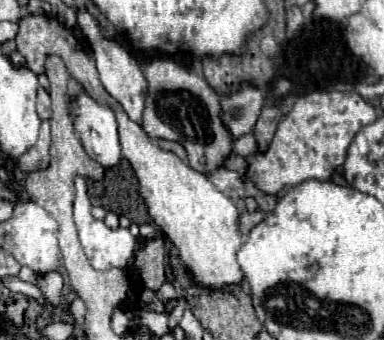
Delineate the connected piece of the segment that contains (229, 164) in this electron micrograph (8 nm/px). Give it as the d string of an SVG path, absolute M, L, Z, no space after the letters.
M230 154L230 156L224 160L224 166L226 166L228 170L236 170L236 172L244 174L246 168L248 168L248 162L246 162L246 158L242 158L242 156L238 156L238 154Z

